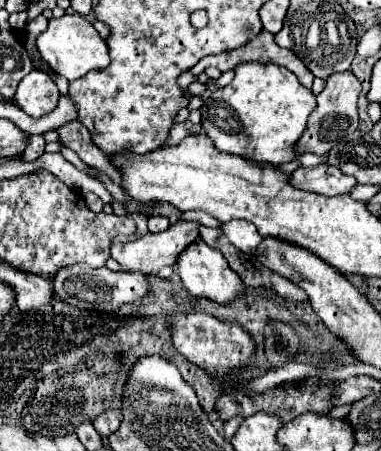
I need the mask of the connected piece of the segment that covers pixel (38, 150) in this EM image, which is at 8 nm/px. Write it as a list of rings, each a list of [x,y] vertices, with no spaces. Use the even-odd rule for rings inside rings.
[[[28,135],[28,145],[24,149],[22,161],[34,161],[44,153],[44,137],[42,135]]]

